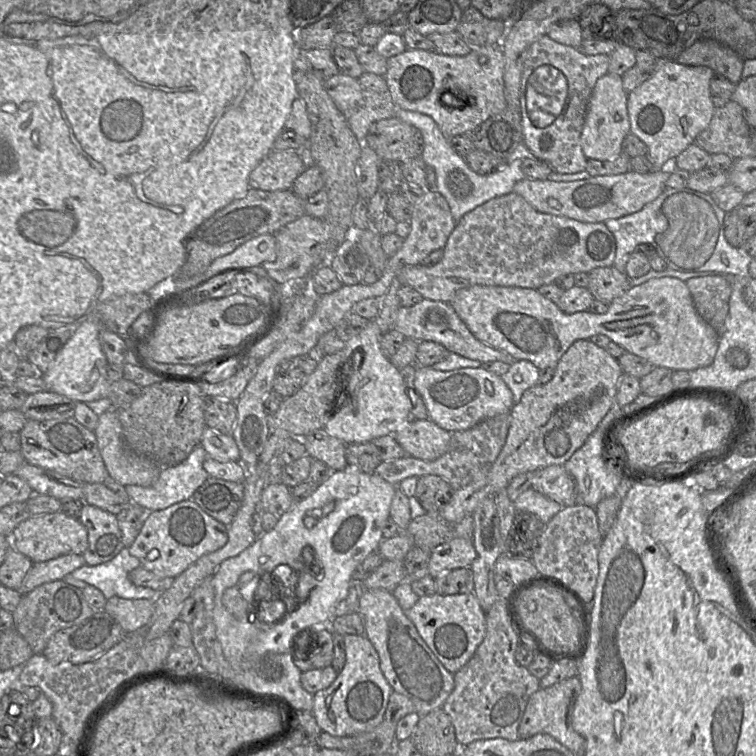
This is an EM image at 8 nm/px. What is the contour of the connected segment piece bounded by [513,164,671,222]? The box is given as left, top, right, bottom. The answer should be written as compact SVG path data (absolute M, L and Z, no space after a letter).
M671 164L647 173L630 169L622 174L591 176L569 182L524 178L514 185L513 192L542 213L565 216L582 222L605 222L637 212L655 200L667 187L666 181L670 173Z

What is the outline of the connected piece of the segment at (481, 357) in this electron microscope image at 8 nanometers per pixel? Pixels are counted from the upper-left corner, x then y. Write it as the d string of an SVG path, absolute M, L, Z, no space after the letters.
M423 298L413 306L400 306L397 310L392 328L401 332L406 338L412 338L416 341L433 341L443 345L449 352L481 363L502 361L511 365L516 361L510 354L478 340L460 319L449 302Z

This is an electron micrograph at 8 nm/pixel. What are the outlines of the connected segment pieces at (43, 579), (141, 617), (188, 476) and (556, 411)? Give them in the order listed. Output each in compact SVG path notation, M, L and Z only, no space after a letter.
M76 554L62 555L48 561L33 563L19 591L23 595L44 583L63 580L66 575L85 564L83 555Z
M114 596L106 601L104 611L120 624L124 633L131 633L148 623L154 613L154 601Z
M198 445L180 464L162 468L154 485L126 485L125 490L131 501L146 512L163 510L192 499L194 492L210 477L203 468L206 457L206 450Z
M589 339L574 342L555 366L552 379L527 389L510 410L505 444L486 477L454 491L439 514L451 524L472 515L479 503L507 488L513 478L550 465L563 465L585 443L614 406L623 375L617 359Z

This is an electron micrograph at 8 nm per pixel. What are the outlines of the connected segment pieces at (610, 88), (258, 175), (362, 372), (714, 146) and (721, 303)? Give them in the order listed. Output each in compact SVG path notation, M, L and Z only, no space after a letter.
M607 73L597 80L588 103L581 133L583 153L587 159L613 160L623 152L622 142L628 133L628 92L623 87L621 76Z
M272 150L250 173L249 186L264 191L290 190L305 169L298 150Z
M376 318L375 319L370 319L368 321L367 325L357 335L351 337L348 341L346 341L345 345L344 345L344 356L346 356L346 360L343 363L345 364L346 362L349 362L349 361L350 361L350 363L349 363L349 366L347 366L346 368L338 367L338 370L336 372L336 380L338 382L339 390L341 390L341 391L337 396L335 396L335 400L336 400L336 403L340 403L340 400L342 399L342 405L340 407L341 410L338 411L336 414L334 413L332 416L329 415L329 420L325 424L323 429L330 436L333 436L333 437L341 440L346 445L351 444L351 443L371 442L373 439L375 439L377 437L380 437L380 436L394 435L401 425L404 425L410 419L413 419L413 418L411 418L411 401L410 401L410 399L409 399L409 397L407 395L406 387L405 387L403 378L402 378L402 376L400 374L399 369L396 368L395 366L393 366L391 364L391 362L389 361L389 359L387 357L385 357L383 355L383 353L381 352L380 343L379 343L380 337L381 337L381 332L380 332L378 324L376 322Z
M734 100L715 108L708 127L694 143L709 154L726 154L733 159L754 157L751 130L743 108Z
M722 274L692 277L685 281L694 306L709 325L720 335L729 312L729 299L732 287Z

